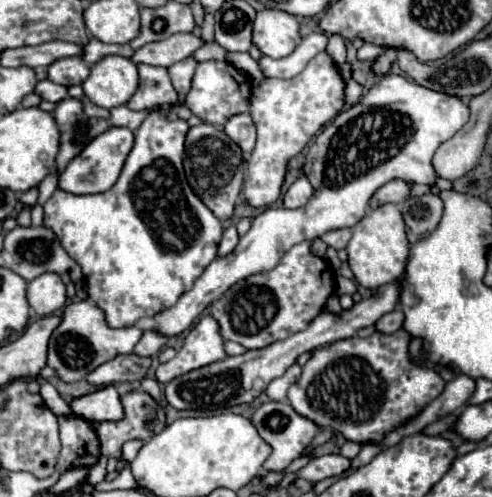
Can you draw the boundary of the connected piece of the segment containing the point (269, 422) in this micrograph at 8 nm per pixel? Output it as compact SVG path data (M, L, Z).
M287 400L281 402L265 402L261 404L253 414L251 414L251 422L257 428L257 434L271 446L271 456L265 460L263 470L285 470L295 458L299 458L299 454L303 452L305 446L311 444L311 440L321 432L319 426L313 426L313 422L309 422L307 418L301 418Z

